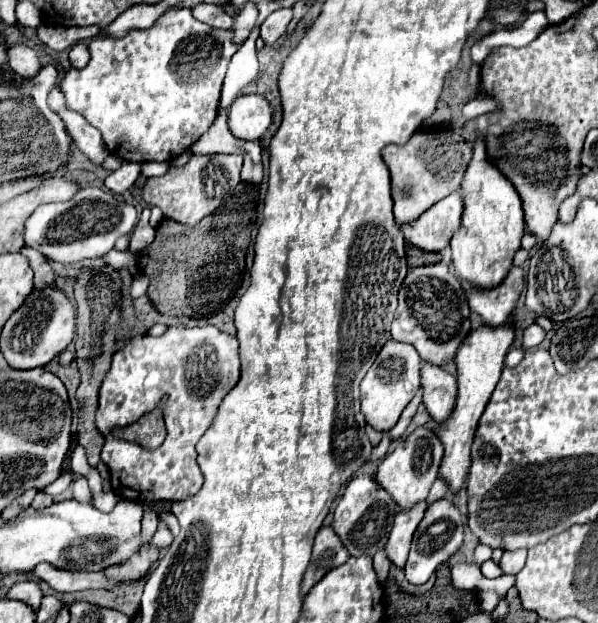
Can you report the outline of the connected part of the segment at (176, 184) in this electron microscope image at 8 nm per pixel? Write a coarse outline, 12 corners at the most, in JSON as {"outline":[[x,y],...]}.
{"outline":[[192,155],[142,199],[194,227],[240,183],[240,155]]}

